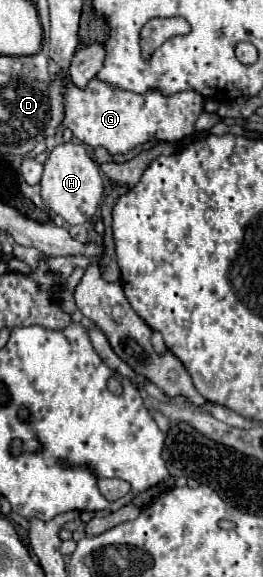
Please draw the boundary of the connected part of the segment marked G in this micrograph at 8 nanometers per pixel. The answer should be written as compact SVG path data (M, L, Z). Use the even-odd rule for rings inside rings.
M93 78L89 82L87 90L67 86L63 126L73 132L75 140L79 140L87 146L105 146L111 154L123 154L123 152L129 152L135 146L141 146L151 140L165 140L165 142L173 142L173 144L185 140L187 136L191 136L195 132L195 122L197 122L199 114L203 114L203 96L199 96L195 92L183 92L183 94L173 94L173 96L161 96L159 92L147 92L145 96L141 96L141 94L131 94L125 90L111 90L107 84Z

